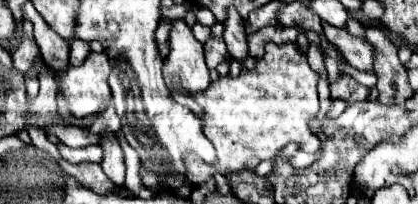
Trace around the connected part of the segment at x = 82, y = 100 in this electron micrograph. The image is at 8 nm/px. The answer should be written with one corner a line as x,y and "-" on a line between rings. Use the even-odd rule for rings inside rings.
89,53
83,65
67,67
57,87
67,99
73,117
91,115
91,111
99,109
99,103
111,103
111,89
107,87
109,73
111,61
103,53

